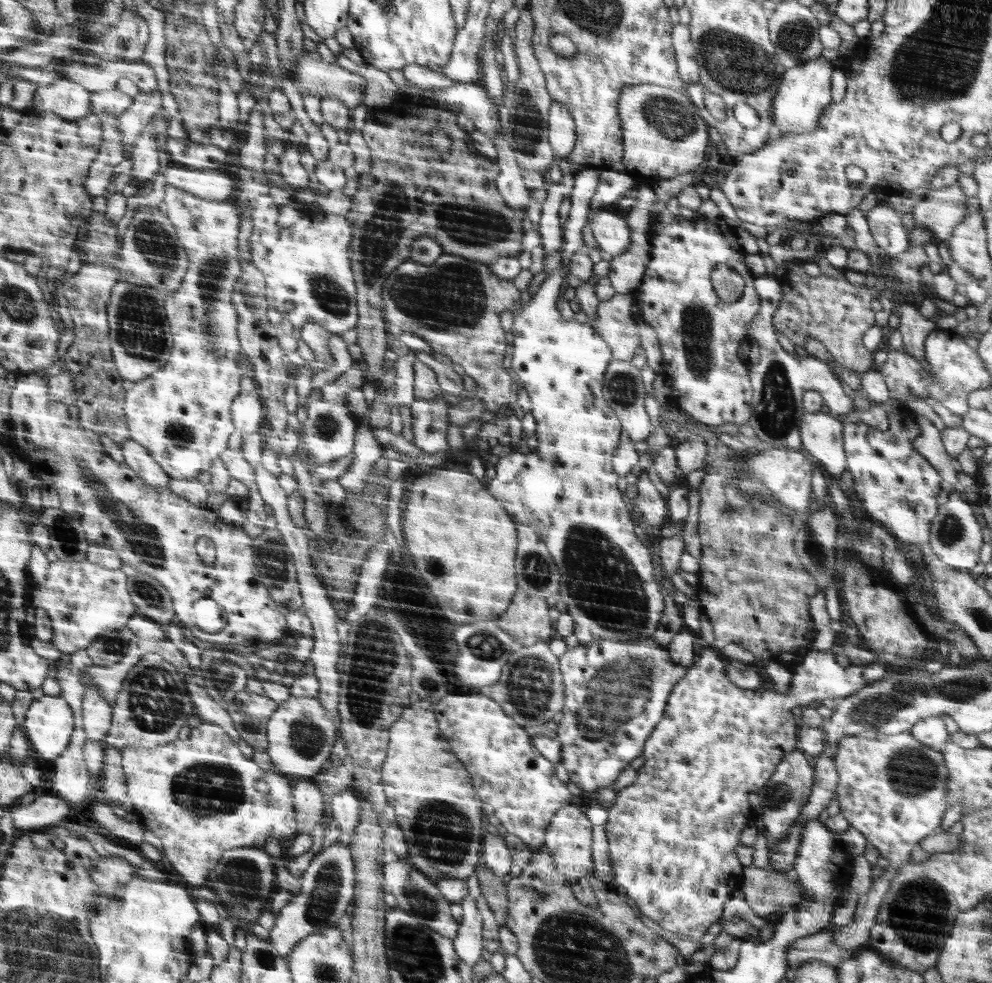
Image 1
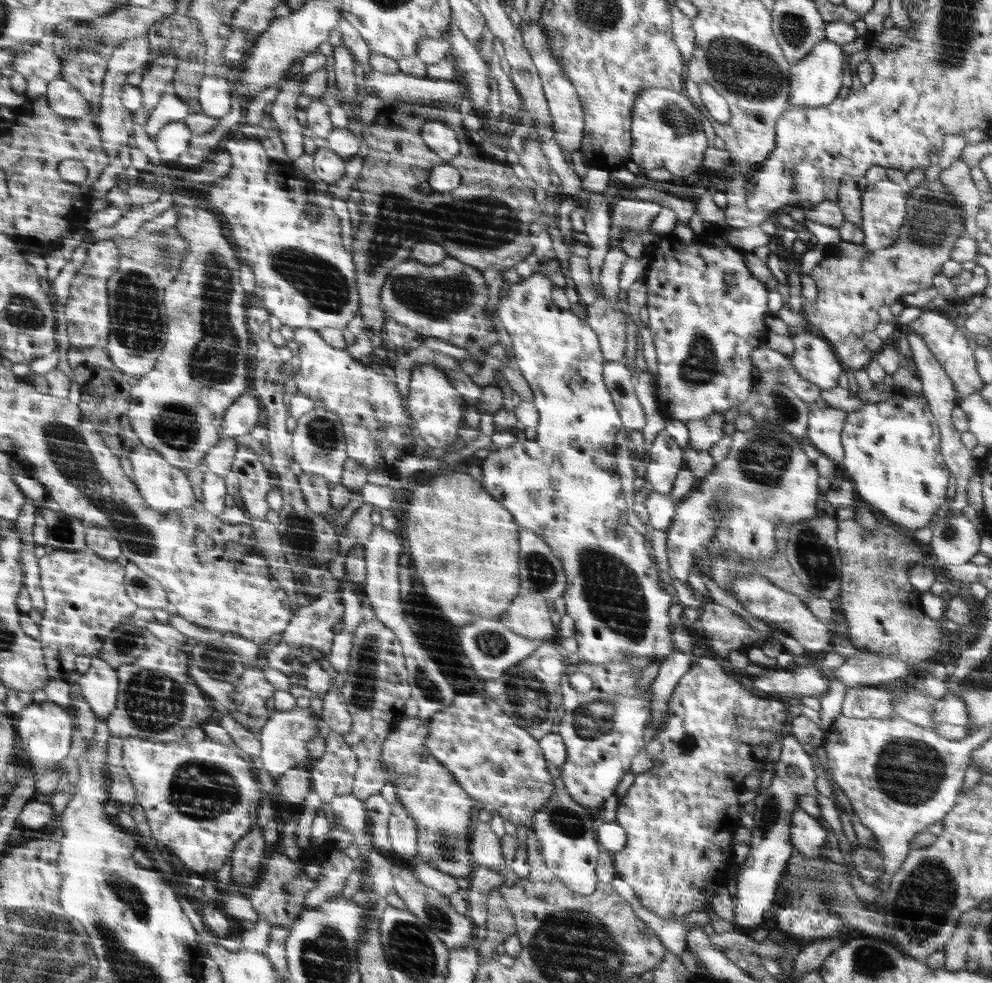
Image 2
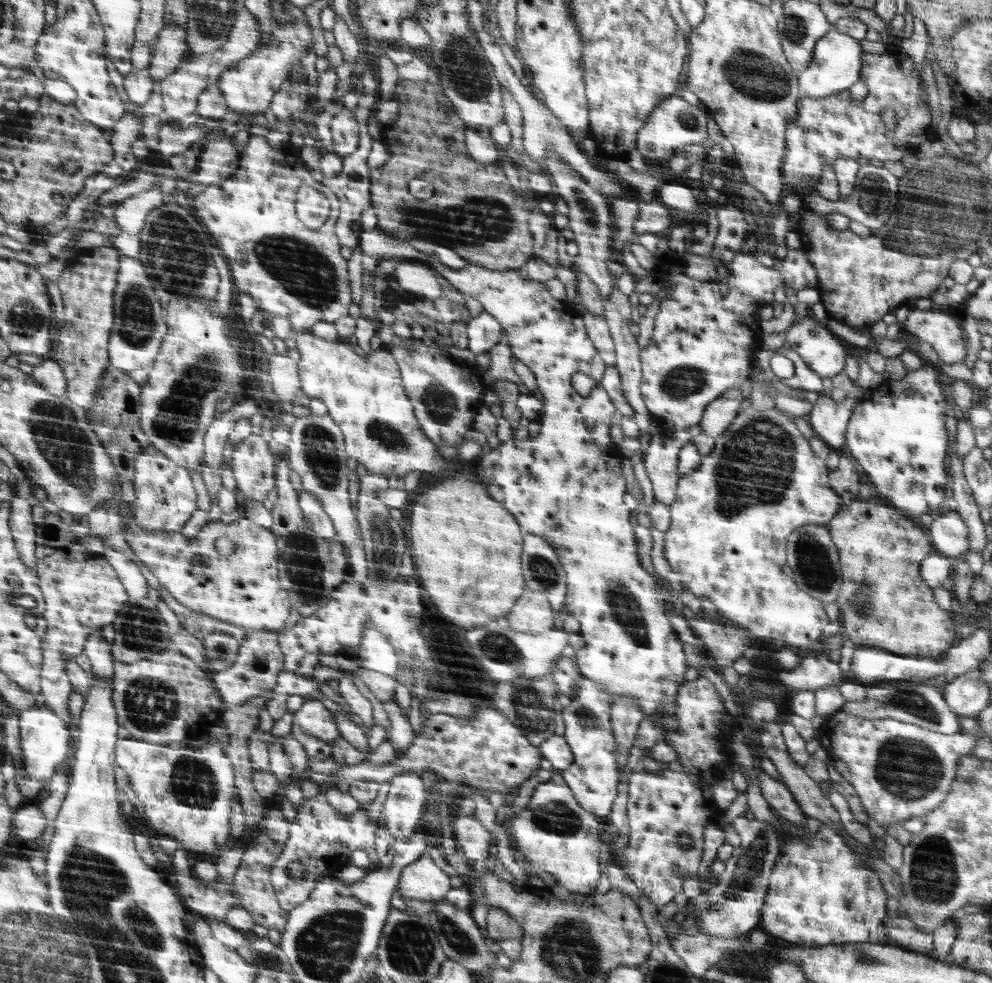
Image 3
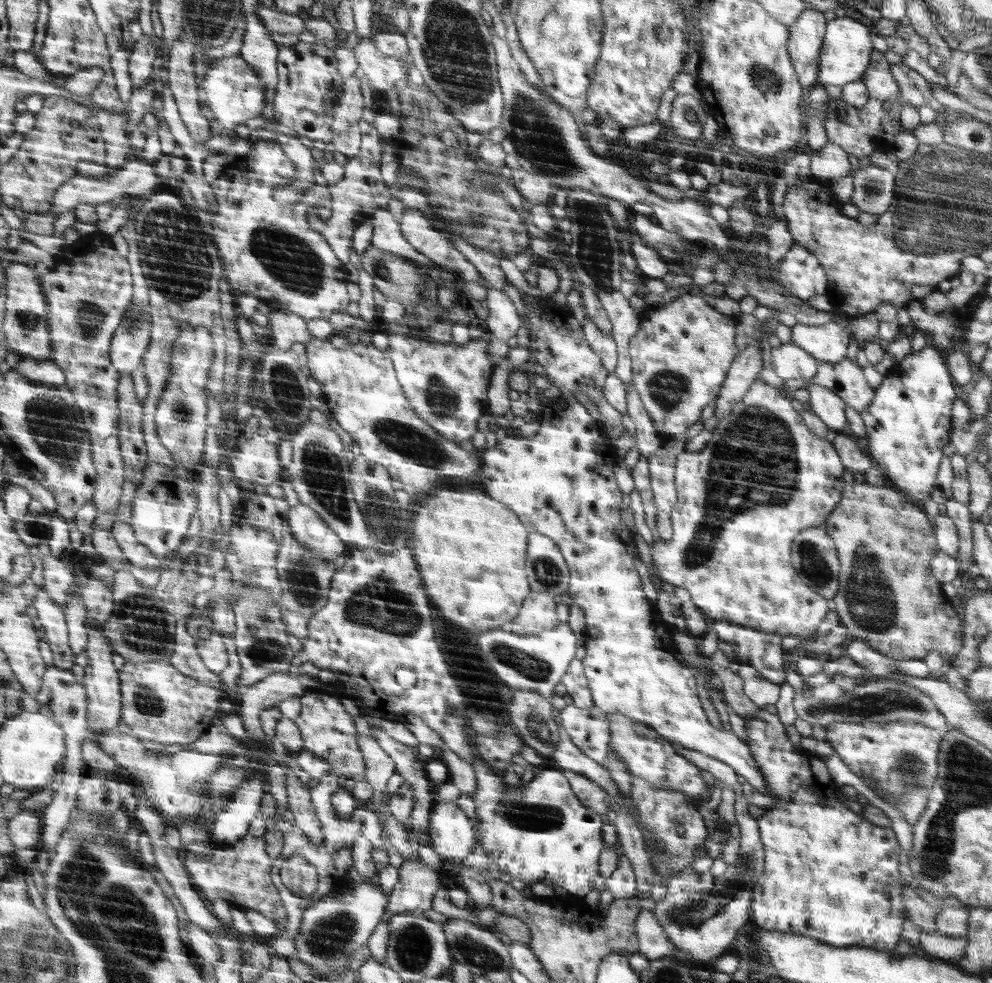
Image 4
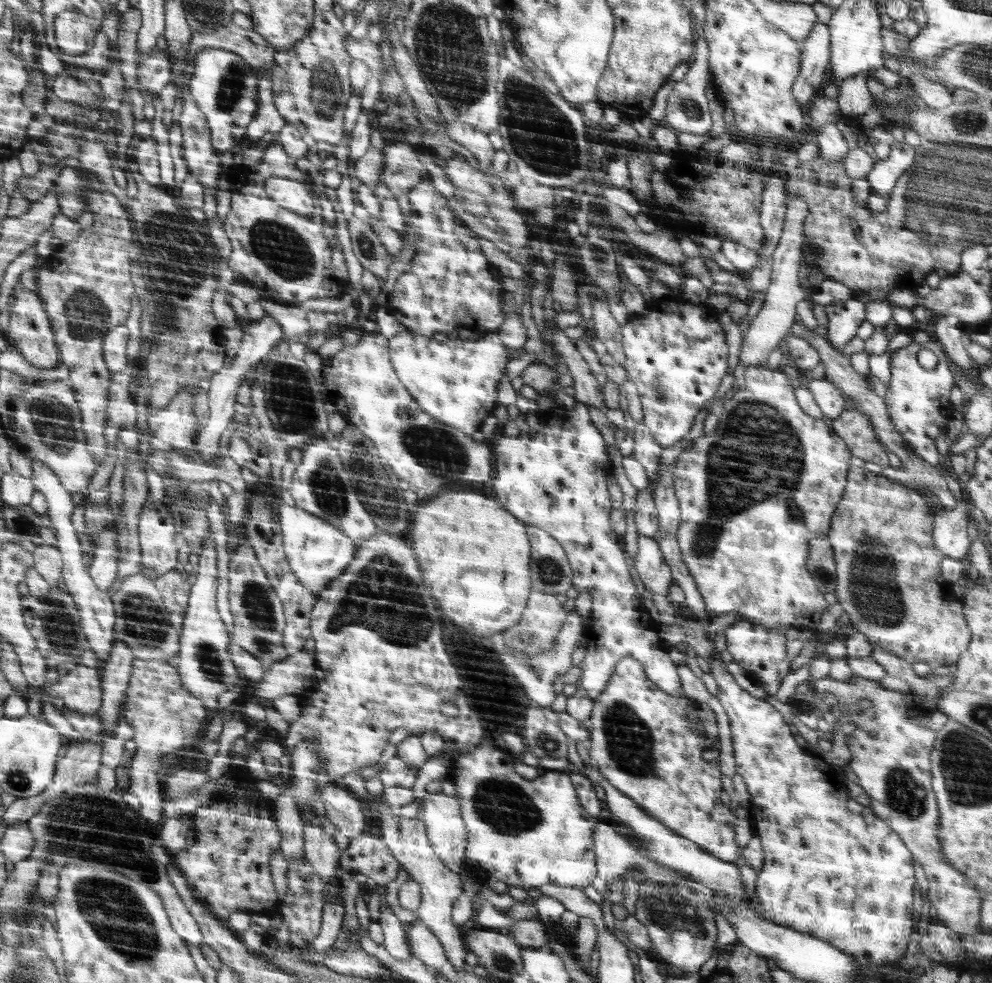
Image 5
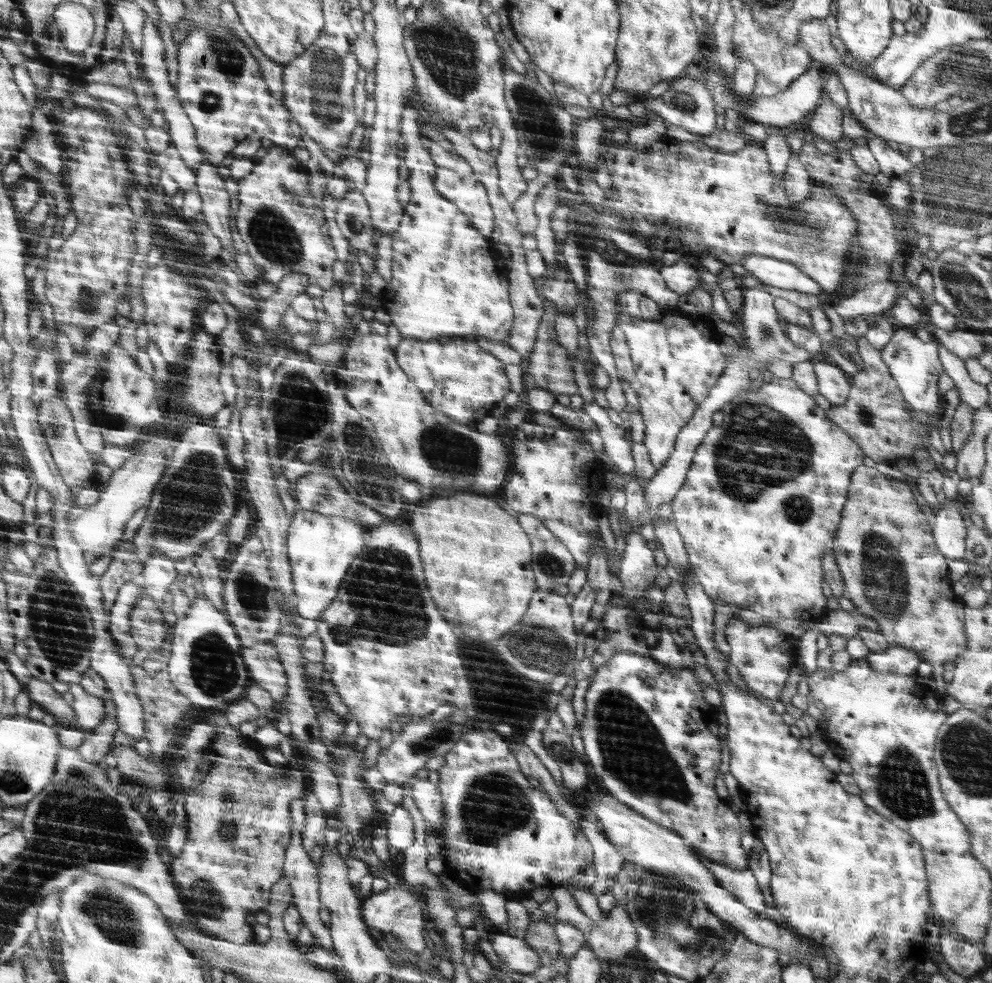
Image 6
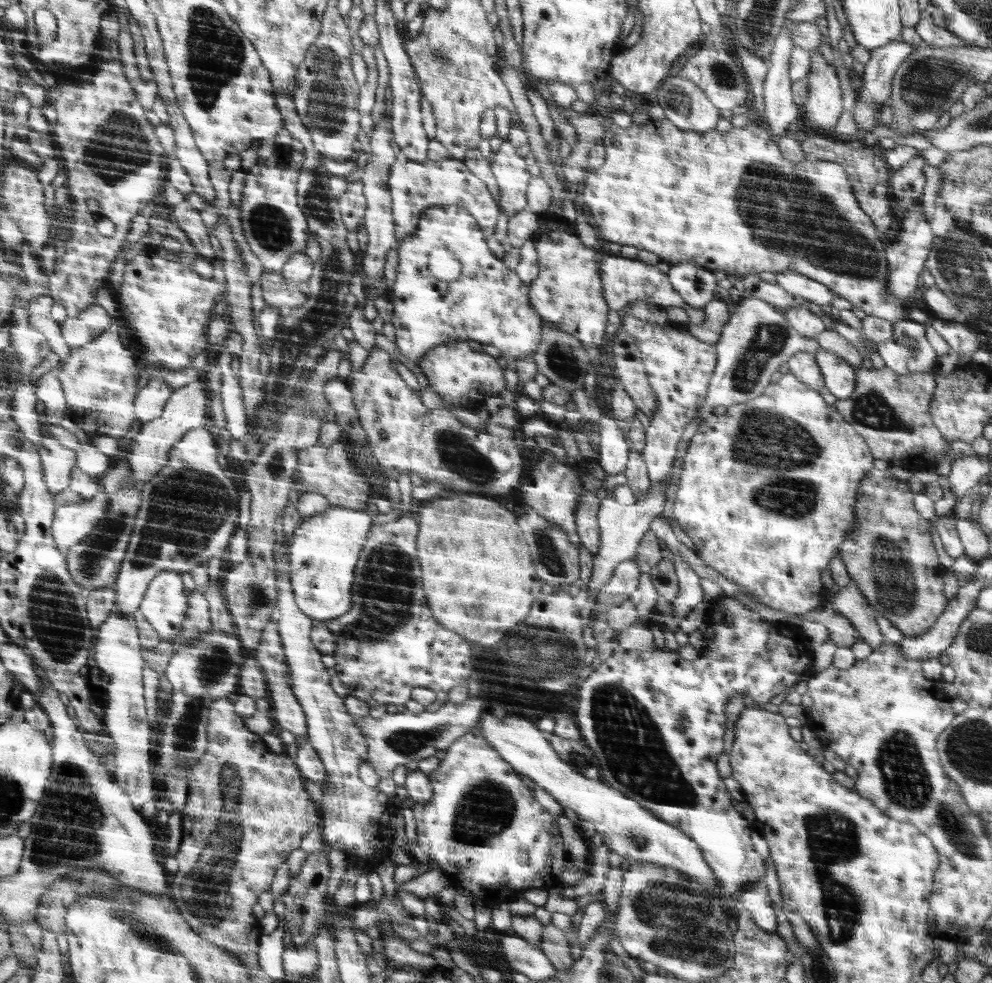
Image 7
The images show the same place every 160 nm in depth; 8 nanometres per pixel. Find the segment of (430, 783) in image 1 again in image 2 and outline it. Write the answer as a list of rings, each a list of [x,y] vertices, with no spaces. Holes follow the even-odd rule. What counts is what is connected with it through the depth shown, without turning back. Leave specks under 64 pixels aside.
[[[408,717],[398,722],[397,727],[387,735],[382,747],[381,758],[390,776],[390,782],[396,787],[396,796],[405,809],[411,814],[416,823],[417,847],[416,856],[424,863],[448,874],[454,878],[469,879],[472,872],[472,856],[468,846],[468,826],[470,826],[470,814],[472,814],[472,797],[465,791],[450,772],[436,757],[431,755],[425,744],[429,736],[429,721],[420,717]]]

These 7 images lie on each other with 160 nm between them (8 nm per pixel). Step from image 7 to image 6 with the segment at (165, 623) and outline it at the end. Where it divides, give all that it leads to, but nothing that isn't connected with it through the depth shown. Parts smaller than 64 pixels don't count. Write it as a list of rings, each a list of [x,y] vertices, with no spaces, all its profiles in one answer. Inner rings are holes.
[[[153,552],[153,555],[143,562],[140,578],[144,583],[145,591],[150,594],[157,604],[162,608],[162,596],[169,591],[172,580],[176,578],[174,562],[161,552]]]

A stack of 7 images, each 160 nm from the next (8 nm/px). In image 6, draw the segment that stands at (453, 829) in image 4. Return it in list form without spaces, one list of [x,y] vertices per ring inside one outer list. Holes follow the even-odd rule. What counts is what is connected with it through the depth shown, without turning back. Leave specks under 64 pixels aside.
[[[415,778],[408,789],[411,793],[416,808],[419,808],[428,831],[437,830],[443,825],[443,798],[437,785],[429,780]]]

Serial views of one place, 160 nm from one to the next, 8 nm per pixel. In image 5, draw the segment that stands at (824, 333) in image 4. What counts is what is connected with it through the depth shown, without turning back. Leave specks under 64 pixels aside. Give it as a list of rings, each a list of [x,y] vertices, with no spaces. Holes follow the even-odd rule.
[[[852,296],[844,302],[826,305],[825,311],[828,316],[827,342],[835,349],[843,350],[865,321],[866,305]]]

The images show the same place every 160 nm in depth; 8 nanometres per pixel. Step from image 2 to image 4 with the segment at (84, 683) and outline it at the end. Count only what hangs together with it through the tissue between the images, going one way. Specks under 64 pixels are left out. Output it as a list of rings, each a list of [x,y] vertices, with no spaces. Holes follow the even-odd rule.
[[[93,578],[83,589],[83,599],[87,606],[87,623],[104,628],[114,614],[114,586],[101,578]]]

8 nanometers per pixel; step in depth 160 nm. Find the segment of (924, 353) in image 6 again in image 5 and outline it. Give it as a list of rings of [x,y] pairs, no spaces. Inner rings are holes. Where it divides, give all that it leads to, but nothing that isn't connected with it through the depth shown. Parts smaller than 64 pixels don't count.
[[[928,341],[925,344],[910,343],[895,350],[891,354],[891,380],[890,388],[886,392],[884,403],[886,413],[894,427],[899,432],[908,449],[918,455],[922,461],[937,468],[940,464],[938,448],[934,446],[934,438],[946,433],[946,424],[952,418],[954,412],[953,405],[950,403],[950,390],[954,388],[954,377],[952,377],[951,363],[949,357],[944,354],[942,345],[938,341]],[[926,348],[934,352],[938,357],[938,363],[933,369],[924,369],[917,361],[917,354],[920,349]]]

